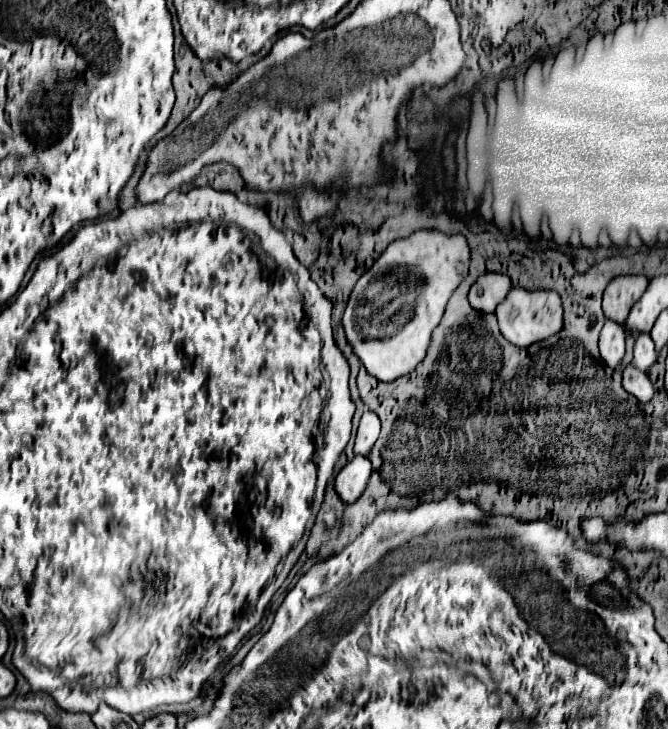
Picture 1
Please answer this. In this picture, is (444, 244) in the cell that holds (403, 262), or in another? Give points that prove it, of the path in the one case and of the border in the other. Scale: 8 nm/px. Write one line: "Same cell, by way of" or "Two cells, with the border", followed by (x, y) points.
Same cell, by way of (415, 249)

